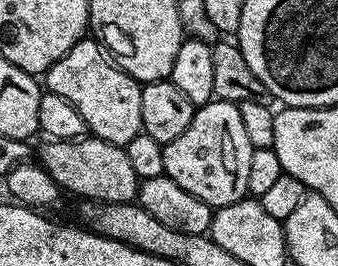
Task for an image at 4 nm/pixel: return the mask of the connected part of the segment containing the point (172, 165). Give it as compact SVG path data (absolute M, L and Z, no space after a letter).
M213 101L204 107L197 107L186 133L182 137L174 137L174 141L163 144L164 174L178 181L186 193L206 201L215 209L225 207L248 195L248 182L250 181L250 157L253 145L250 137L246 137L246 129L242 125L240 108L232 101Z

